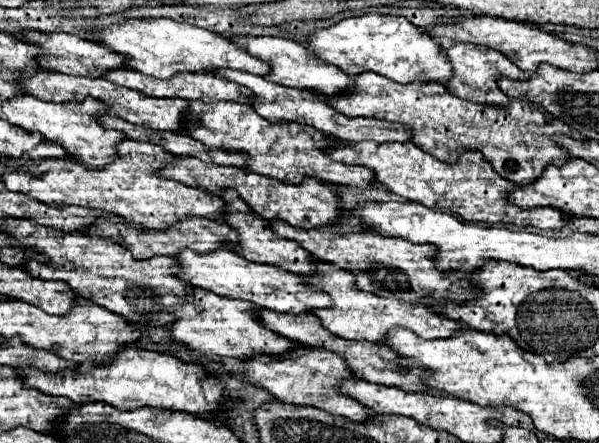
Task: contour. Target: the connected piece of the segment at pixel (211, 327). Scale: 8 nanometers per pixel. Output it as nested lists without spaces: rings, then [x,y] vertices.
[[[194,287],[192,301],[184,299],[184,305],[178,311],[180,319],[172,323],[174,339],[190,345],[190,349],[198,353],[212,353],[212,355],[240,357],[240,359],[244,359],[246,355],[254,355],[254,351],[266,351],[266,355],[278,355],[278,351],[286,351],[286,347],[302,347],[300,343],[282,339],[282,335],[262,327],[262,321],[258,319],[258,315],[254,315],[256,309],[258,307],[254,307],[254,303],[226,299],[212,291]]]

